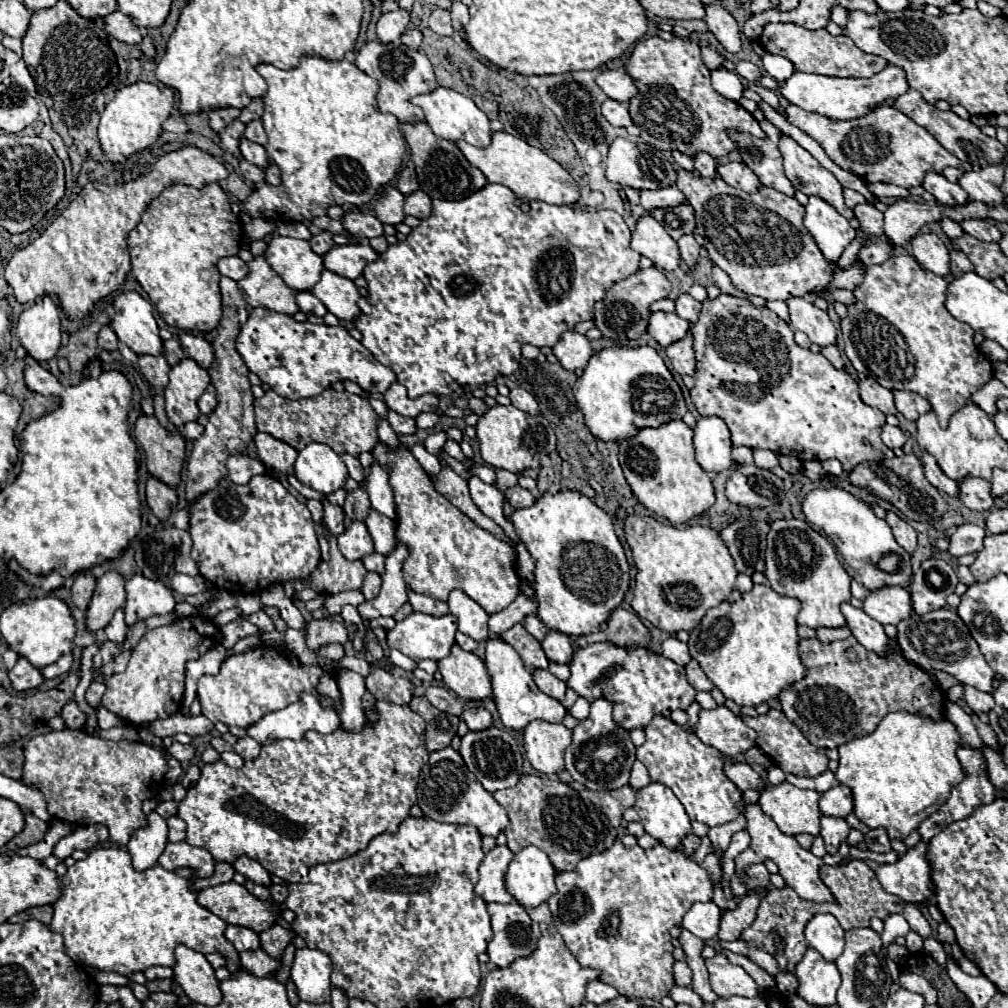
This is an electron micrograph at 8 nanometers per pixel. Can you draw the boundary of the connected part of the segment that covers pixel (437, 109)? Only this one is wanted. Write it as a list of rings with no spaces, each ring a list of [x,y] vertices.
[[[436,87],[434,91],[424,93],[424,95],[416,95],[410,101],[424,111],[426,123],[430,125],[430,129],[434,131],[436,137],[448,139],[448,141],[464,139],[466,143],[470,143],[474,147],[488,147],[490,145],[490,135],[492,135],[490,121],[488,121],[486,113],[482,113],[470,97],[464,97],[448,87]]]

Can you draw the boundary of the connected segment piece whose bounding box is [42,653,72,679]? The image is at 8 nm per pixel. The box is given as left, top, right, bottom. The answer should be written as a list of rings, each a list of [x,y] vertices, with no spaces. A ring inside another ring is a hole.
[[[68,653],[68,655],[62,655],[62,657],[60,657],[56,663],[48,665],[48,667],[42,671],[42,675],[44,675],[46,679],[54,679],[54,677],[60,677],[60,675],[68,673],[70,665],[72,665],[72,653]]]

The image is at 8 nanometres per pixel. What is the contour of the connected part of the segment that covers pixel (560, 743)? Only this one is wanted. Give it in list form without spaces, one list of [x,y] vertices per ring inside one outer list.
[[[532,721],[524,729],[524,749],[532,767],[540,773],[554,775],[564,769],[564,751],[572,743],[572,731],[562,723]]]

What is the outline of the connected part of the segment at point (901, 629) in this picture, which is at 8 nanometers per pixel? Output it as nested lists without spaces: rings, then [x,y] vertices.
[[[954,609],[930,611],[930,615],[912,613],[896,627],[898,627],[898,635],[896,635],[898,645],[910,663],[922,667],[924,671],[930,671],[930,669],[946,671],[952,677],[956,677],[962,685],[972,685],[978,691],[986,691],[986,693],[992,691],[994,673],[986,663],[984,655],[980,653],[978,643],[974,641],[968,627],[964,625],[964,621],[958,617]]]

